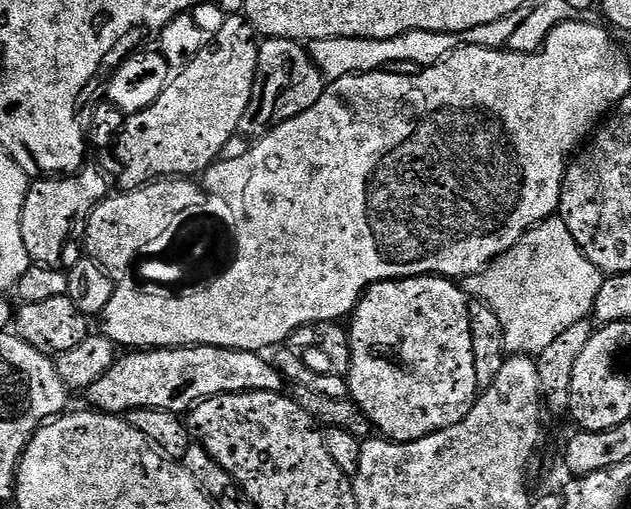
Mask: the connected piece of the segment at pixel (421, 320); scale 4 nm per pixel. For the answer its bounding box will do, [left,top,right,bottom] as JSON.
[347,275,479,443]

